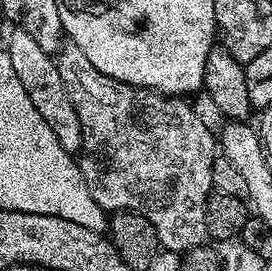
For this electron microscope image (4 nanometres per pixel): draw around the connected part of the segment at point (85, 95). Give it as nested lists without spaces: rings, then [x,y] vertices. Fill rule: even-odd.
[[[62,44],[55,60],[63,79],[63,87],[83,127],[79,164],[95,203],[99,203],[99,207],[106,211],[130,209],[132,213],[143,214],[157,228],[162,250],[180,255],[186,249],[206,244],[209,232],[205,212],[207,199],[214,192],[214,130],[208,129],[199,121],[188,100],[170,99],[168,96],[111,79],[91,67],[87,55],[83,55],[83,51],[79,51],[75,44]]]

